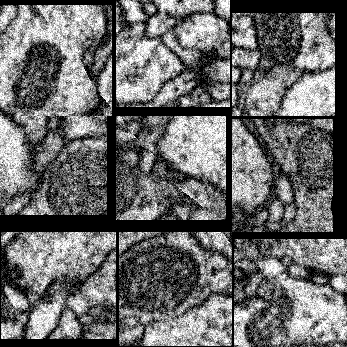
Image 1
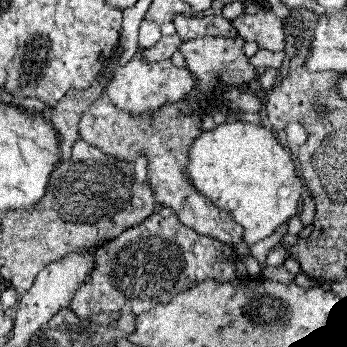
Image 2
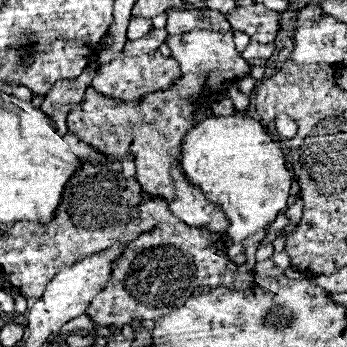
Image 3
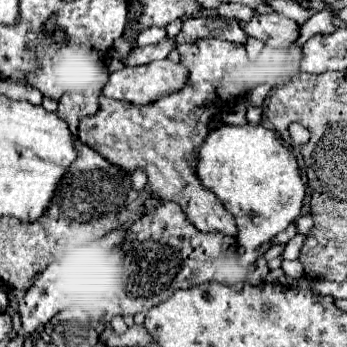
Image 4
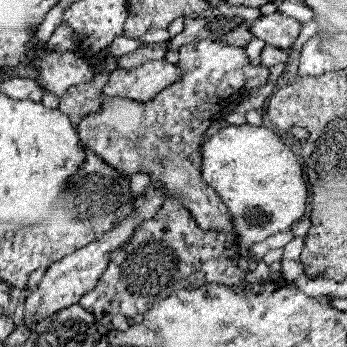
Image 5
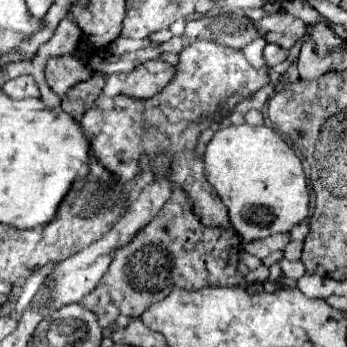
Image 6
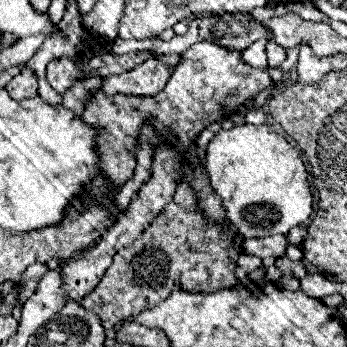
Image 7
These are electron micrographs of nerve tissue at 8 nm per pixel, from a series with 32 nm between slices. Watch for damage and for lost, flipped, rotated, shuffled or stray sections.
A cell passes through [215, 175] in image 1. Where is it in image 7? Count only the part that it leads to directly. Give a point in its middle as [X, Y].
[250, 166]

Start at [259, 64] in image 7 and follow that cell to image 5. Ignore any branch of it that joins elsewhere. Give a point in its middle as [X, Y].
[255, 47]

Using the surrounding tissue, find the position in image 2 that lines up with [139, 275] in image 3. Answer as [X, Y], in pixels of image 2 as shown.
[128, 267]

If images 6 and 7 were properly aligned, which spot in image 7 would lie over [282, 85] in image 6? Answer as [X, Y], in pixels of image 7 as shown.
[282, 85]

